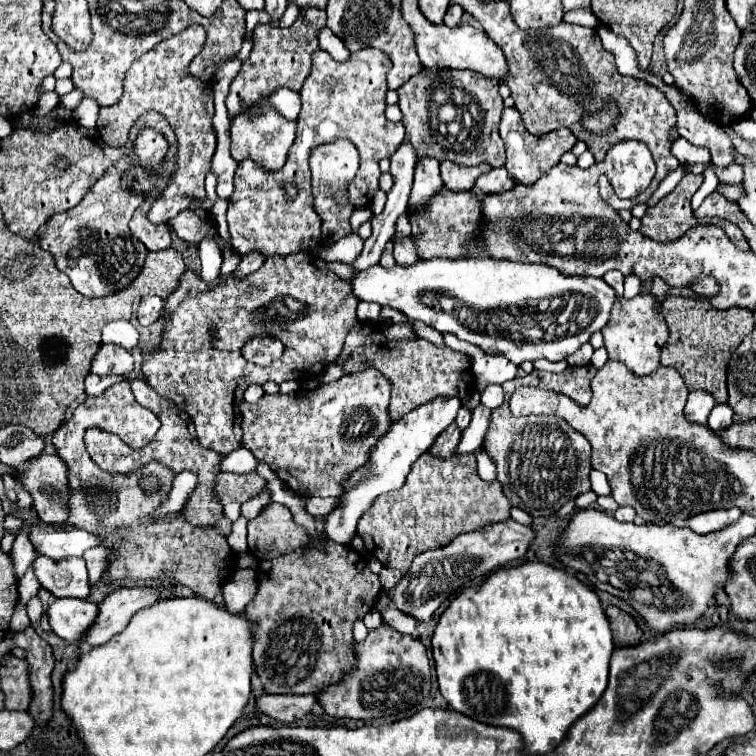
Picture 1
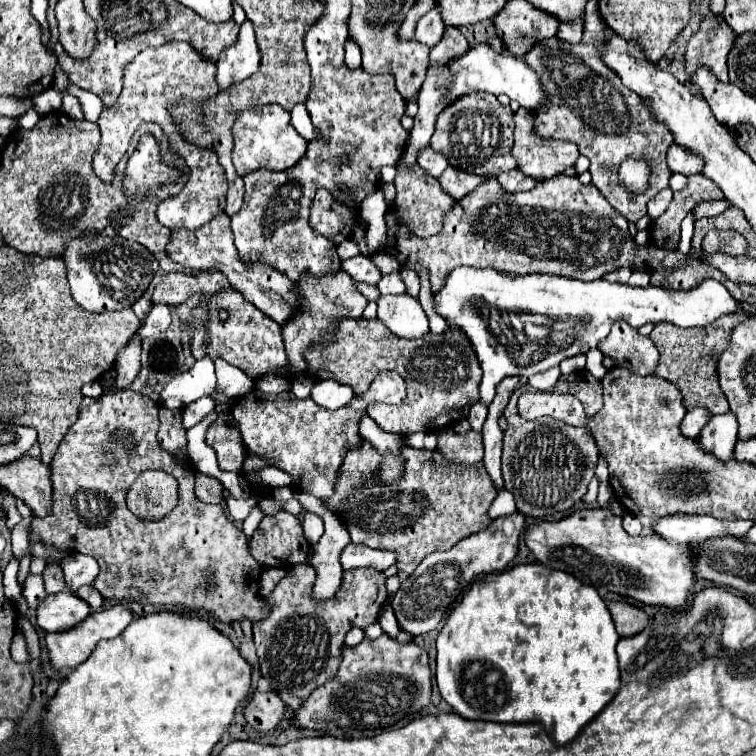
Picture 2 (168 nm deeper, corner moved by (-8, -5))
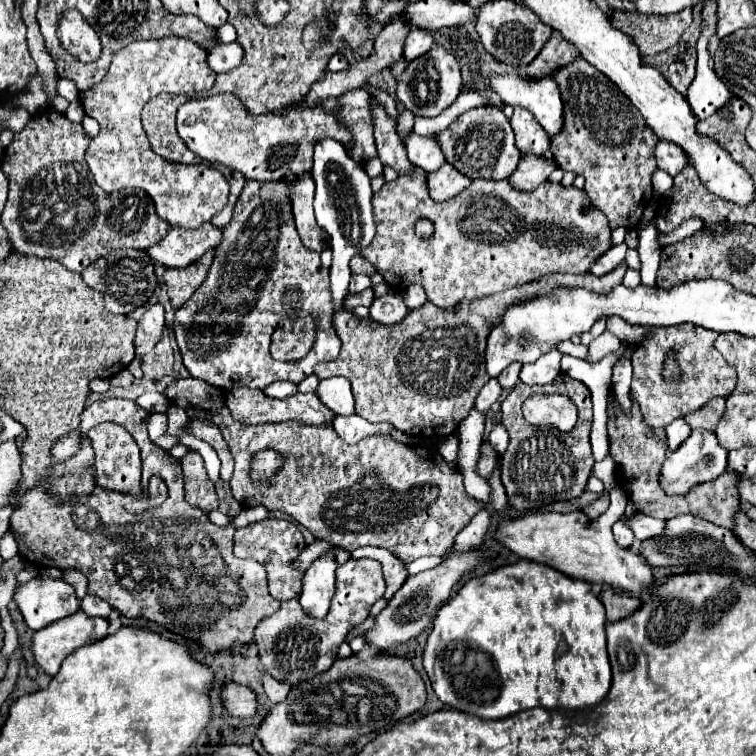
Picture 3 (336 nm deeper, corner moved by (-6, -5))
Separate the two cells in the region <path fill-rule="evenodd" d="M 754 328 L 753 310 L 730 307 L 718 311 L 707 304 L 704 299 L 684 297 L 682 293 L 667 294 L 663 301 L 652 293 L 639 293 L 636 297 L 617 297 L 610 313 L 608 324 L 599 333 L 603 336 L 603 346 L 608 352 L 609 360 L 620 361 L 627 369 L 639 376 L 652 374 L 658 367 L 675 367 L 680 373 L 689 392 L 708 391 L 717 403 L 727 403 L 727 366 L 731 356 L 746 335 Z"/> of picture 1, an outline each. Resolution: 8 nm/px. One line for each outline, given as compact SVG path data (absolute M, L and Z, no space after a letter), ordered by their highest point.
M639 293L636 297L617 297L608 324L599 333L609 360L620 361L627 369L639 376L652 374L661 367L662 349L668 343L670 331L662 314L662 301L652 293Z
M680 292L667 294L662 301L662 314L670 337L662 349L661 366L675 367L689 392L708 391L717 403L727 403L727 366L739 344L754 328L753 310L730 307L718 311L704 299L684 297Z

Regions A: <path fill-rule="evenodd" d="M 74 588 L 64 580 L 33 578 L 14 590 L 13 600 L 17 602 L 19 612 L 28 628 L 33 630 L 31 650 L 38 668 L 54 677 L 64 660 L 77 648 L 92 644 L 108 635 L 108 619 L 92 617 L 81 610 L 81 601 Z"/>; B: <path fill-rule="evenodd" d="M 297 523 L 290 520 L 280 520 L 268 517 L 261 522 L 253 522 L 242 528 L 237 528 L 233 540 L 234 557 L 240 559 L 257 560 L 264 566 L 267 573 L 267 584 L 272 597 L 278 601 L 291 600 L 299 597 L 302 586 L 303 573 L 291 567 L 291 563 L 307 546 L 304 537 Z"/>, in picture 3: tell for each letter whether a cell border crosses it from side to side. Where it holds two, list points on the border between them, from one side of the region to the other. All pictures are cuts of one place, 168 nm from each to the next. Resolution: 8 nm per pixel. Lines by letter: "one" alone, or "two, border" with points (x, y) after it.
A: two, border (80, 610), (78, 609), (69, 615), (56, 619), (34, 631)
B: one

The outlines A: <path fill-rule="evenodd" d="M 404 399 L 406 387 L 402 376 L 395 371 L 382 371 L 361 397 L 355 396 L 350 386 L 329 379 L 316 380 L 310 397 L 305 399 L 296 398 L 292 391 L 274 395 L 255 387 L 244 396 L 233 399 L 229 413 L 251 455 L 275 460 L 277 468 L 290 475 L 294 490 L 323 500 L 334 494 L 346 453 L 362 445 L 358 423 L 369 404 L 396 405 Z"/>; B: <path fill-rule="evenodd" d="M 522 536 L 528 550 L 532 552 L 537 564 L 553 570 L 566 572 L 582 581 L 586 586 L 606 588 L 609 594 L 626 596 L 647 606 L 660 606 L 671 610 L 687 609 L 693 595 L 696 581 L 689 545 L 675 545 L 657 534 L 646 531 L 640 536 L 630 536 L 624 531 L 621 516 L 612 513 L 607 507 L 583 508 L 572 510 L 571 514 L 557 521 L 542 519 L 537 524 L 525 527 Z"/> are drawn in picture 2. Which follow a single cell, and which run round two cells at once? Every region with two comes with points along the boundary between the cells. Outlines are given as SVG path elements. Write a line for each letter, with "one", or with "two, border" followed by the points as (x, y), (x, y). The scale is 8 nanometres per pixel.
A: two, border (310, 397), (328, 409), (336, 409), (355, 397)
B: one

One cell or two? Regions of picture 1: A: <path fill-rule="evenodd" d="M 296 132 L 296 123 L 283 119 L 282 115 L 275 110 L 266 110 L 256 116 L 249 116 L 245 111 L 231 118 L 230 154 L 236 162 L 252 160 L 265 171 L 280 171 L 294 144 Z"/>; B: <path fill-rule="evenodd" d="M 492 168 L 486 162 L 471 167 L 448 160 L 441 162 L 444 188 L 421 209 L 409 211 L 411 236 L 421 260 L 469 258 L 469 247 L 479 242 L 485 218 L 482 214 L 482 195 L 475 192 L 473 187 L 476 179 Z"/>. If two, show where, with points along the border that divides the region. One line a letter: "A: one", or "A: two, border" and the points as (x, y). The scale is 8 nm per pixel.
A: one
B: two, border (445, 187), (457, 191), (472, 190)

